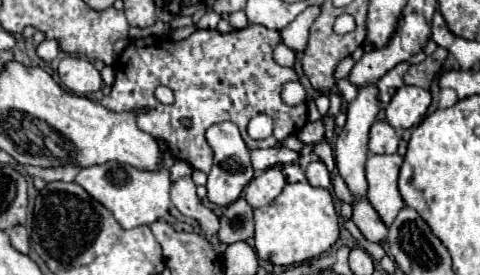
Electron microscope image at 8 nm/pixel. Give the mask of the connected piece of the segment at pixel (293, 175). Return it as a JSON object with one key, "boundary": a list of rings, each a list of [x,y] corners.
{"boundary":[[[298,164],[284,165],[282,171],[288,183],[306,181],[304,170]]]}

